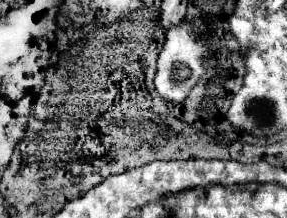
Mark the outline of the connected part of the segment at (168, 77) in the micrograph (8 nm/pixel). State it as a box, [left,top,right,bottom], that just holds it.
[155,23,207,103]

